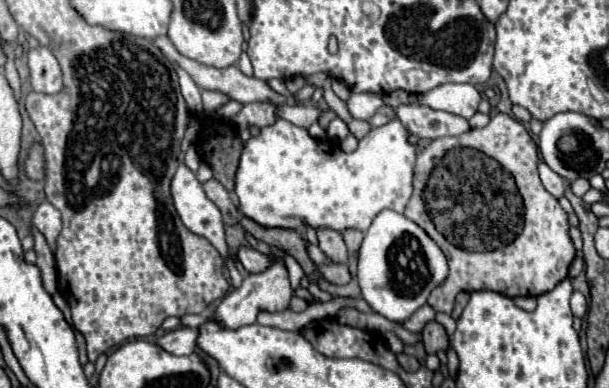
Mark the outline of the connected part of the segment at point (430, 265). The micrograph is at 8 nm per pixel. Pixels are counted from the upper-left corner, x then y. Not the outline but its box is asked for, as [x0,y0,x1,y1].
[357,209,447,325]

